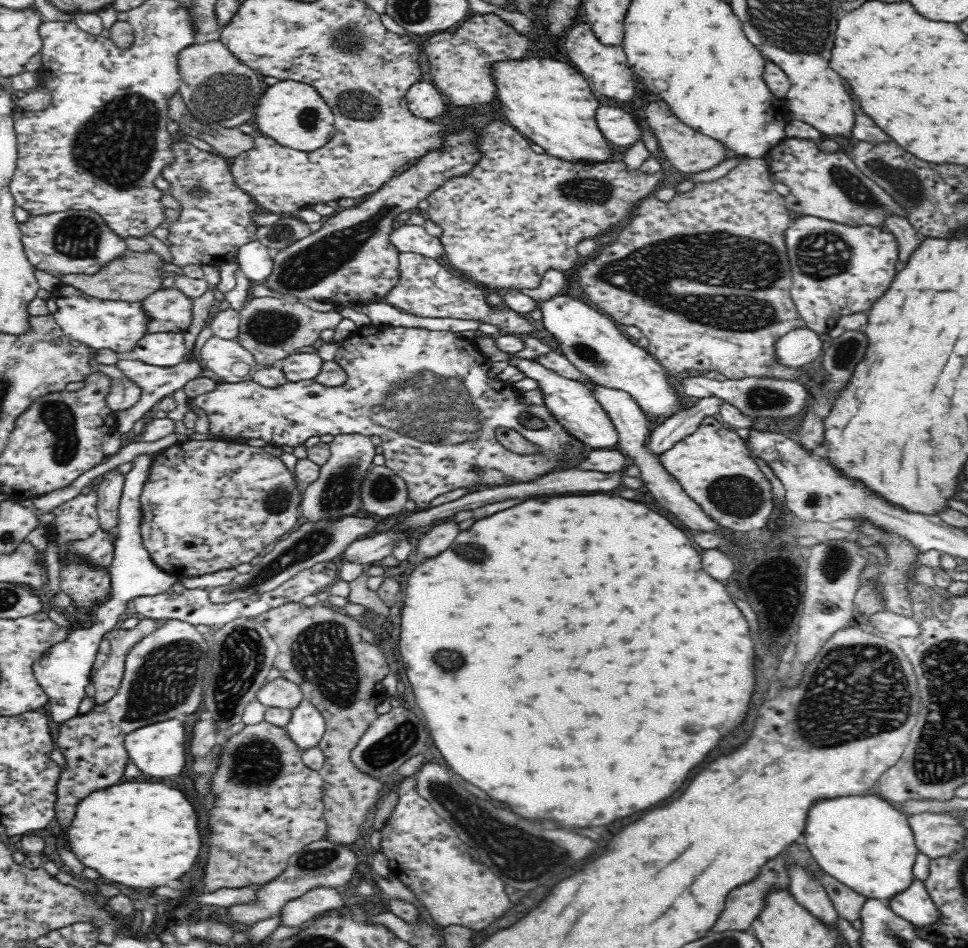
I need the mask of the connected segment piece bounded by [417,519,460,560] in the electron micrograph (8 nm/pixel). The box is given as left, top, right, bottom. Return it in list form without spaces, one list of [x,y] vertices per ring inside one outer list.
[[[451,519],[435,522],[418,542],[418,550],[425,560],[446,550],[458,536],[458,524]]]

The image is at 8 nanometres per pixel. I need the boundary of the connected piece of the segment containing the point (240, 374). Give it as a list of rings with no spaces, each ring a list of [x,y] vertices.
[[[216,336],[206,340],[201,355],[206,367],[218,374],[223,383],[252,381],[254,373],[263,367],[236,340]]]

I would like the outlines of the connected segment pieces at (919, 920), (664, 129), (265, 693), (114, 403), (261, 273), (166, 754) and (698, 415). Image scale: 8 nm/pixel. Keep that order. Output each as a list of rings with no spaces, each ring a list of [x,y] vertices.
[[[918,877],[912,879],[908,888],[901,893],[896,893],[887,901],[889,908],[900,918],[904,918],[916,926],[926,928],[941,919],[940,911],[937,910],[931,899],[925,883],[922,883]]]
[[[660,99],[658,101],[649,102],[644,108],[644,116],[650,125],[650,131],[657,138],[659,148],[662,148],[662,158],[667,158],[671,166],[684,172],[684,174],[693,175],[702,170],[710,170],[717,164],[726,160],[726,145],[710,136],[704,136],[700,132],[696,132],[694,128],[686,126],[684,122],[672,114],[669,104]]]
[[[279,677],[260,687],[255,700],[267,708],[296,708],[303,700],[303,692],[298,684]]]
[[[96,366],[96,370],[106,373],[112,380],[112,389],[107,397],[108,406],[115,412],[126,411],[141,400],[141,389],[114,366]]]
[[[254,240],[237,250],[236,262],[240,270],[253,283],[265,281],[273,271],[274,259],[268,253],[268,247]]]
[[[176,718],[144,725],[125,736],[124,746],[128,751],[128,756],[144,774],[158,776],[158,778],[176,776],[182,772],[186,764],[186,746],[183,745],[186,744],[184,730],[184,725]]]
[[[709,396],[700,398],[690,408],[684,408],[676,412],[674,416],[666,418],[661,425],[651,431],[647,440],[648,449],[654,451],[654,455],[662,455],[671,450],[677,442],[696,432],[701,420],[705,416],[711,416],[719,412],[724,400]]]

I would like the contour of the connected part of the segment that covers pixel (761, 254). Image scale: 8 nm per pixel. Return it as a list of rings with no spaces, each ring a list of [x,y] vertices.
[[[742,158],[736,168],[732,168],[726,176],[722,176],[712,182],[696,183],[692,190],[678,193],[669,202],[659,200],[655,195],[643,198],[636,203],[633,214],[629,216],[618,236],[613,238],[612,244],[604,246],[598,256],[586,258],[585,262],[578,264],[578,284],[585,294],[586,302],[590,300],[596,304],[601,312],[620,325],[635,326],[642,331],[644,338],[648,339],[647,352],[664,367],[667,378],[675,383],[676,374],[689,370],[693,374],[703,374],[713,370],[720,372],[731,380],[741,380],[744,377],[760,377],[796,380],[803,377],[807,379],[805,367],[788,368],[782,366],[776,358],[776,342],[798,328],[806,328],[806,324],[797,312],[792,300],[792,271],[785,245],[785,230],[792,224],[790,212],[786,206],[785,196],[780,195],[774,189],[775,180],[769,173],[769,166],[764,158]]]

